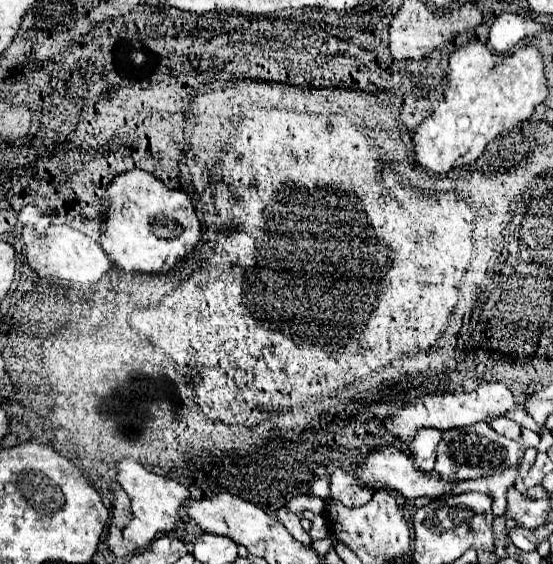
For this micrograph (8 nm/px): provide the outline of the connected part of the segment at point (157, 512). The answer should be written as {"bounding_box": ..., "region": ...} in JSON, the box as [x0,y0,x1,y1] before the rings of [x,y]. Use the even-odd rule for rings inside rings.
{"bounding_box":[117,457,189,547],"region":[[[127,457],[117,461],[117,483],[125,489],[131,499],[131,523],[123,529],[123,539],[135,543],[137,547],[149,545],[157,535],[169,533],[179,523],[179,507],[189,497],[189,491],[173,479],[165,479],[147,471],[139,461]]]}

